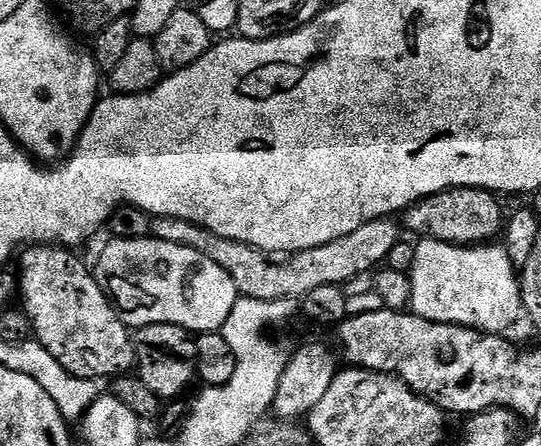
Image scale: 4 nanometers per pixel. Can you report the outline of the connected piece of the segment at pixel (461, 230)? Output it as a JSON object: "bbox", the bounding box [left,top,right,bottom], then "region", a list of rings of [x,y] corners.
{"bbox":[401,186,505,246],"region":[[[458,186],[414,202],[402,211],[401,222],[406,229],[408,226],[419,240],[432,238],[454,246],[491,244],[498,239],[495,237],[498,234],[500,237],[505,230],[505,213],[503,214],[503,206],[498,200],[500,201],[492,191],[476,186]]]}

